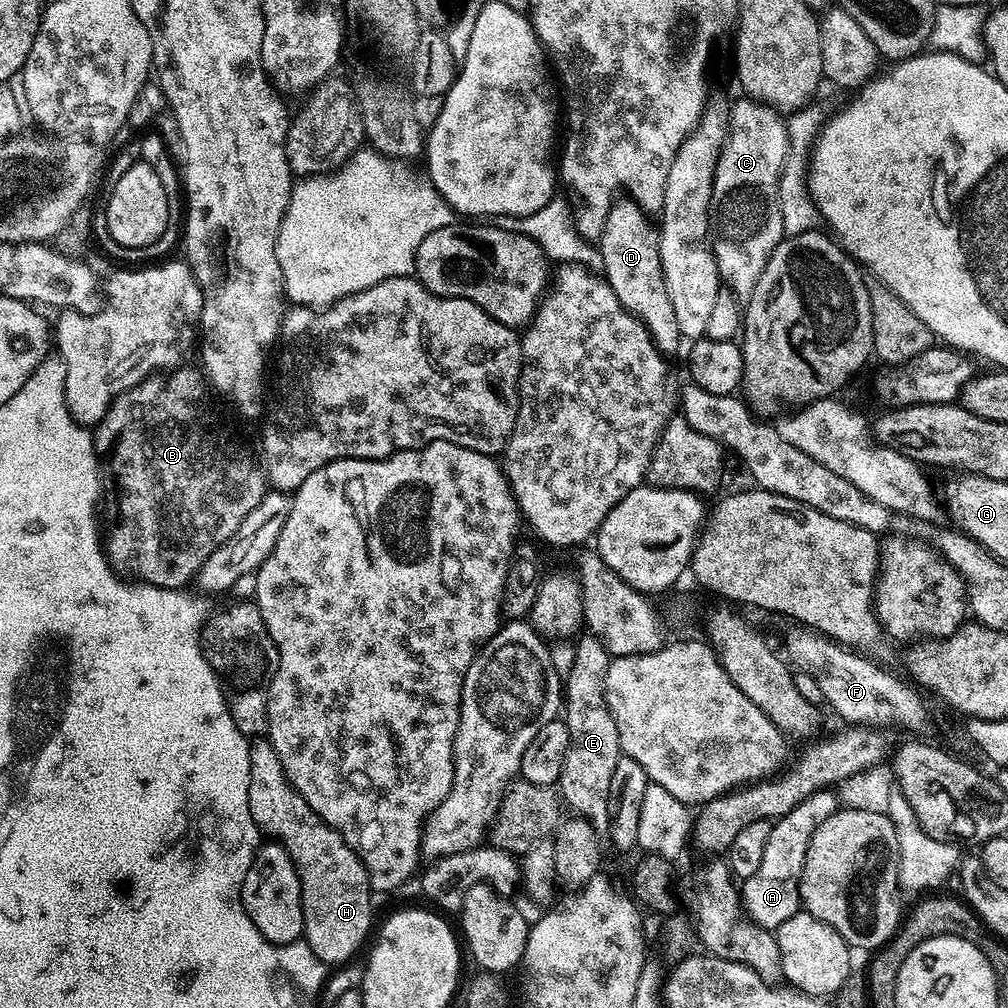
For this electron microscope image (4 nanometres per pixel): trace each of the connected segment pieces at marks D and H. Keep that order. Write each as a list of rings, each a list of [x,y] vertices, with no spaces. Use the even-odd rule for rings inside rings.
[[[630,198],[613,204],[598,241],[604,259],[602,275],[614,290],[614,294],[618,294],[618,302],[622,302],[624,309],[635,316],[652,335],[652,340],[661,353],[669,354],[668,352],[682,344],[682,337],[678,330],[678,317],[674,315],[674,306],[670,302],[670,294],[666,294],[660,238],[657,229],[648,220],[647,213],[641,211]]]
[[[256,738],[248,745],[250,750],[250,814],[254,818],[256,827],[265,837],[279,842],[288,851],[295,862],[302,890],[302,918],[304,919],[303,943],[310,946],[310,950],[325,966],[344,964],[364,944],[364,939],[373,931],[372,928],[372,899],[374,893],[372,883],[368,881],[368,871],[365,870],[360,855],[351,848],[340,835],[328,824],[320,819],[314,810],[292,788],[291,782],[282,770],[282,762],[267,738]]]

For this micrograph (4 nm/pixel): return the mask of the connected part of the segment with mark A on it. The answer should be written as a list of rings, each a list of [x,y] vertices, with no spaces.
[[[825,790],[806,798],[801,804],[794,806],[794,810],[790,810],[790,814],[779,817],[773,823],[770,838],[766,838],[766,851],[762,853],[762,862],[758,865],[758,871],[750,874],[750,878],[743,881],[742,884],[742,903],[749,920],[752,920],[758,926],[774,930],[778,926],[782,926],[782,922],[786,922],[786,918],[790,918],[795,912],[801,911],[800,875],[802,874],[802,866],[806,862],[806,850],[810,850],[810,838],[814,838],[816,827],[826,818],[830,818],[830,814],[834,814],[837,810],[837,793],[832,790]]]

